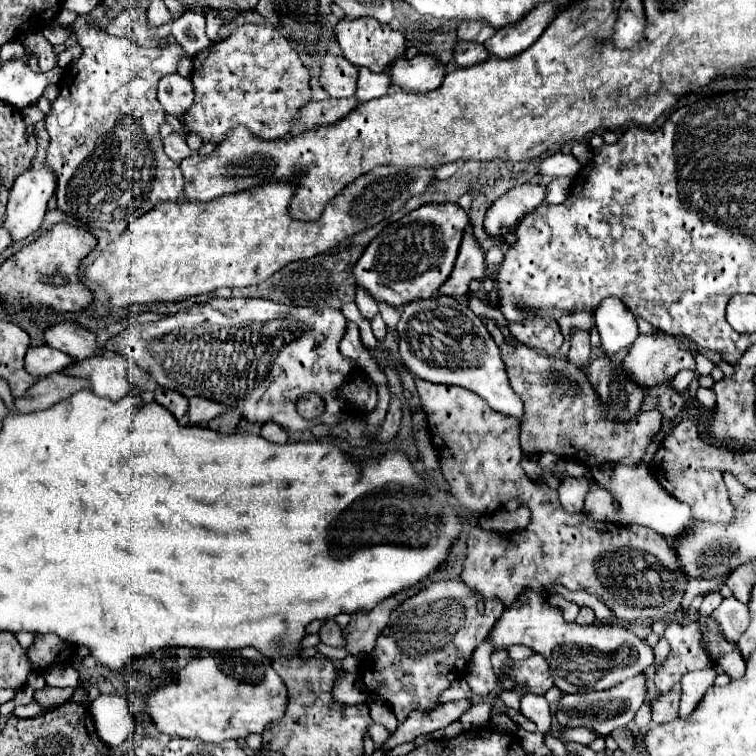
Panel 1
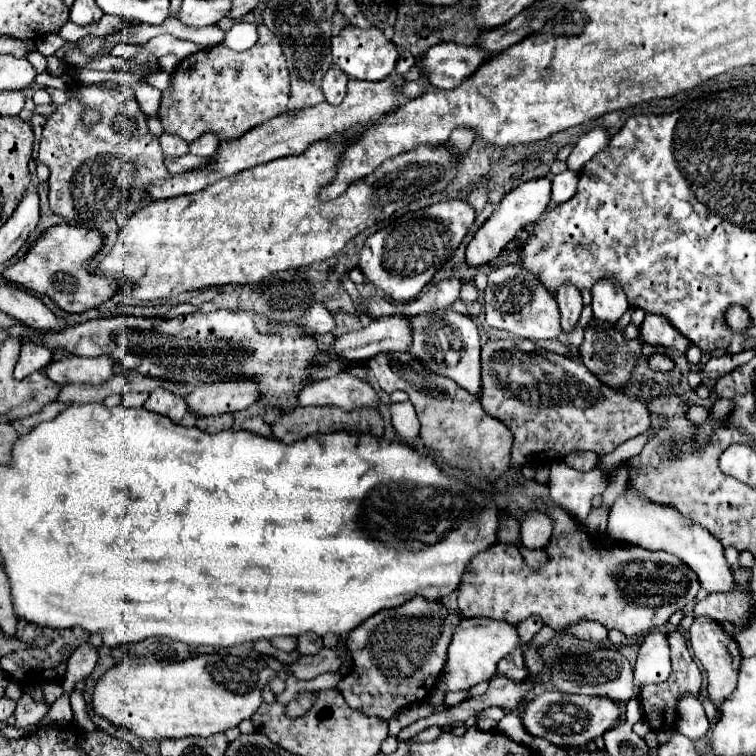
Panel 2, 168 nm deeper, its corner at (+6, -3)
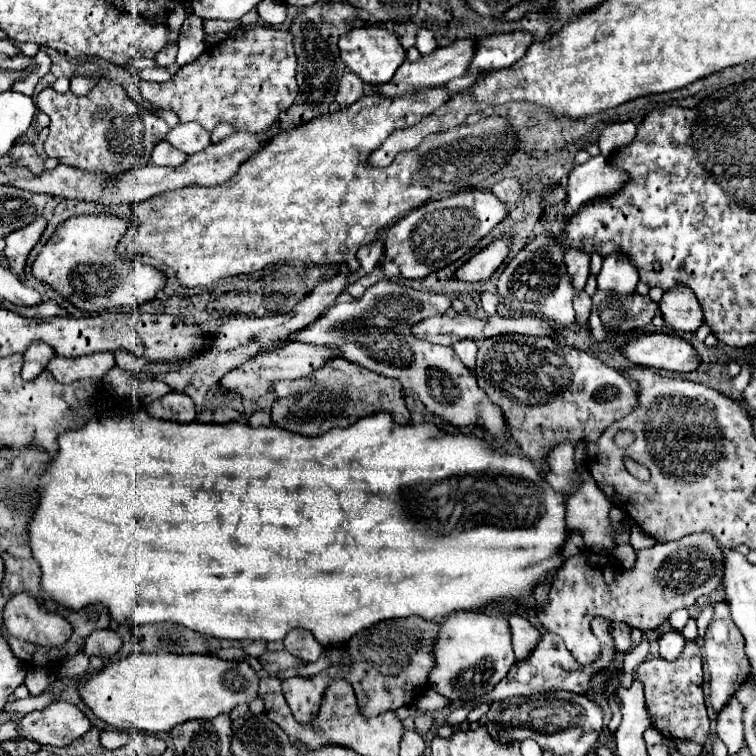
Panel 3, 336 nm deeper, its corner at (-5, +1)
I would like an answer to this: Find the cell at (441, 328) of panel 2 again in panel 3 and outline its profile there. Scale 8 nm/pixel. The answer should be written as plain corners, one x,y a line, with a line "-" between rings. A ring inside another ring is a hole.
460,340
452,346
458,354
458,358
464,362
466,368
474,368
476,366
476,352
478,352
478,346
474,340

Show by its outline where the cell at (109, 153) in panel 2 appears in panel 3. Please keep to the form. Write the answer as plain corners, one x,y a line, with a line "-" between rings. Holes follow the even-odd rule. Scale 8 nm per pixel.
100,78
86,96
56,94
52,88
44,88
36,98
36,106
50,116
50,134
44,142
46,156
90,172
122,174
136,166
150,164
152,148
162,142
168,132
168,124
162,118
134,104
122,86
108,78
-
98,108
106,108
102,120
94,120

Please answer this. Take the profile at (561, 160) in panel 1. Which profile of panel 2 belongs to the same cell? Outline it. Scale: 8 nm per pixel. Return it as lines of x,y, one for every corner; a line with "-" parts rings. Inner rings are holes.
595,128
595,130
583,134
567,158
567,168
573,172
579,172
597,152
601,152
607,146
607,142
609,142
607,130
603,130
603,128

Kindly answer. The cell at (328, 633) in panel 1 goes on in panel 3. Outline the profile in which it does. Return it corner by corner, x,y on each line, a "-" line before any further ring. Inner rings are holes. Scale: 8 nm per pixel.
292,630
284,638
284,648
302,662
314,662
324,652
324,646
318,644
308,630

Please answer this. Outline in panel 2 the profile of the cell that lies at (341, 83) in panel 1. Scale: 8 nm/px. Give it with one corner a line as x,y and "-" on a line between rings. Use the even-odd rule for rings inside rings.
331,66
323,78
323,94
329,104
341,104
347,90
347,76
337,66

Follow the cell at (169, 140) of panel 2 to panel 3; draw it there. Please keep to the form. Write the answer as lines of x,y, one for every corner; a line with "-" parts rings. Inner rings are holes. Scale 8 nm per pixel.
188,122
188,124
178,124
176,128
172,128
166,140
172,146
176,146
180,152
192,156
210,146
210,132
204,130
200,124

